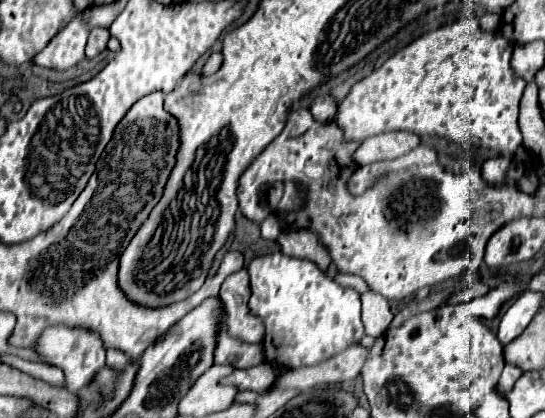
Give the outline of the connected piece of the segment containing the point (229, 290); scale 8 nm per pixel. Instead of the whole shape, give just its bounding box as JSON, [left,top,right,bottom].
[219,268,263,344]

